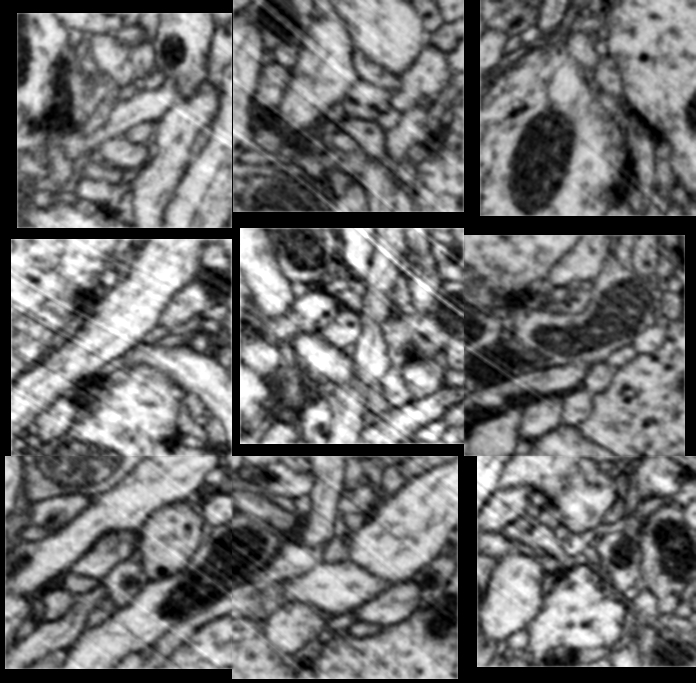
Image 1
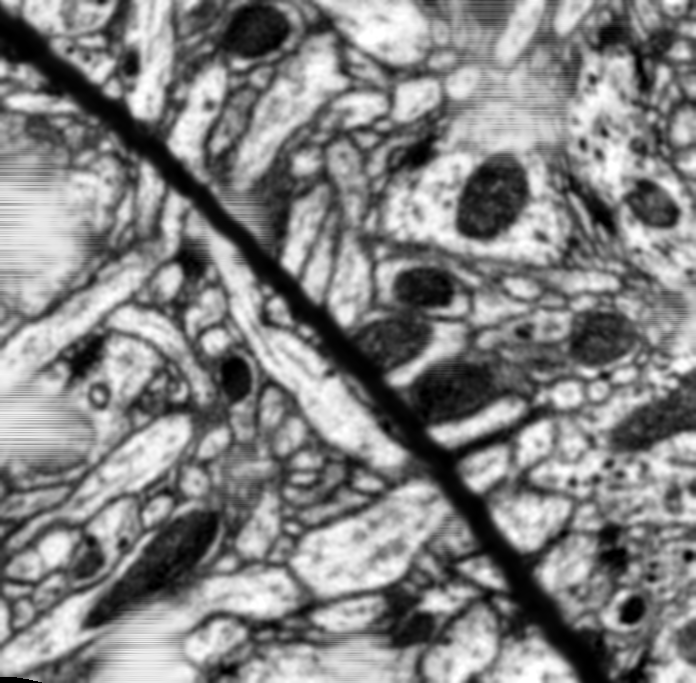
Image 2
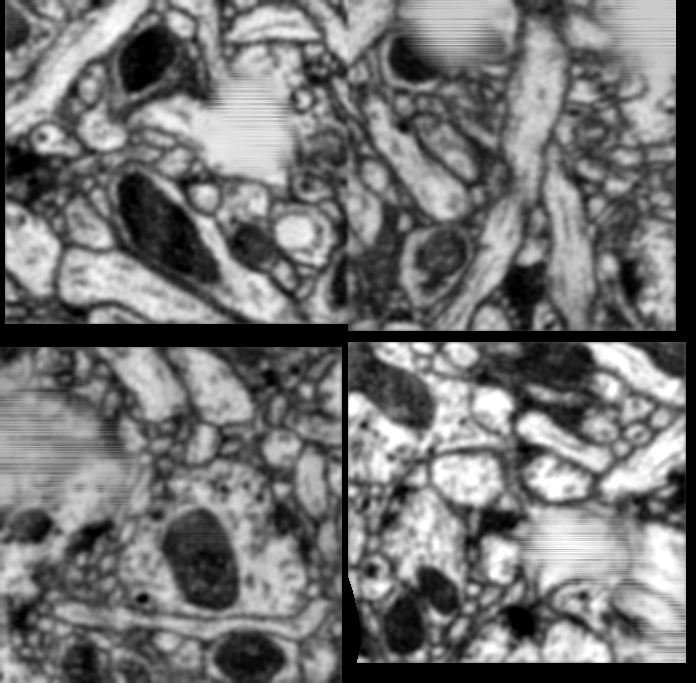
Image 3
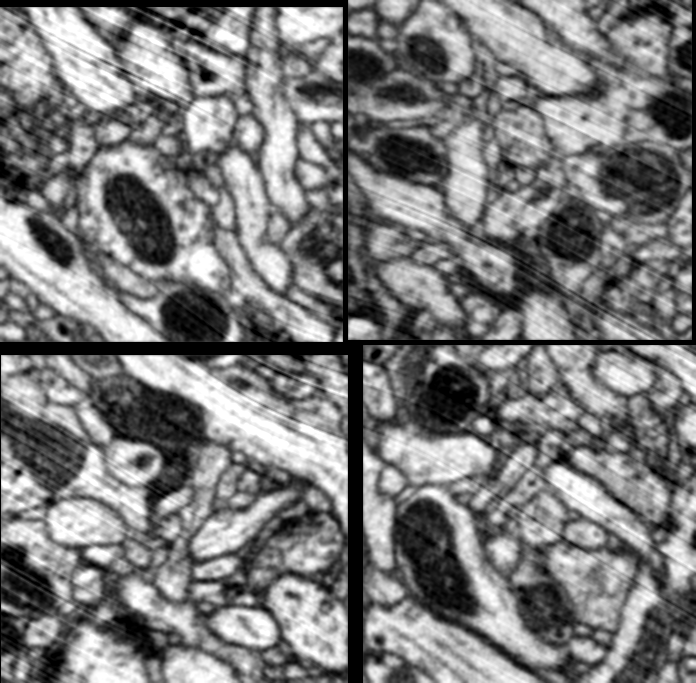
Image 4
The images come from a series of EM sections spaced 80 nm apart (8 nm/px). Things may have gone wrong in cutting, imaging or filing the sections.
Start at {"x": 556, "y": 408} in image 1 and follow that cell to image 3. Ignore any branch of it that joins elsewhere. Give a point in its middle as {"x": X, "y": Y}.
{"x": 532, "y": 426}

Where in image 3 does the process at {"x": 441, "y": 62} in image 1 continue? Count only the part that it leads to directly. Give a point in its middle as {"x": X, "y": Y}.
{"x": 309, "y": 472}

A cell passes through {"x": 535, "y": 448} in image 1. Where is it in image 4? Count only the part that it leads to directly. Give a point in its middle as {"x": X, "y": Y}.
{"x": 79, "y": 522}

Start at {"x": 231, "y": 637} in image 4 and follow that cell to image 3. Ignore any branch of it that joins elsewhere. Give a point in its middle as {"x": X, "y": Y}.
{"x": 637, "y": 605}

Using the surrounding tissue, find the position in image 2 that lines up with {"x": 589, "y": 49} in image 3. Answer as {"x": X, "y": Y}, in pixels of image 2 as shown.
{"x": 117, "y": 37}

